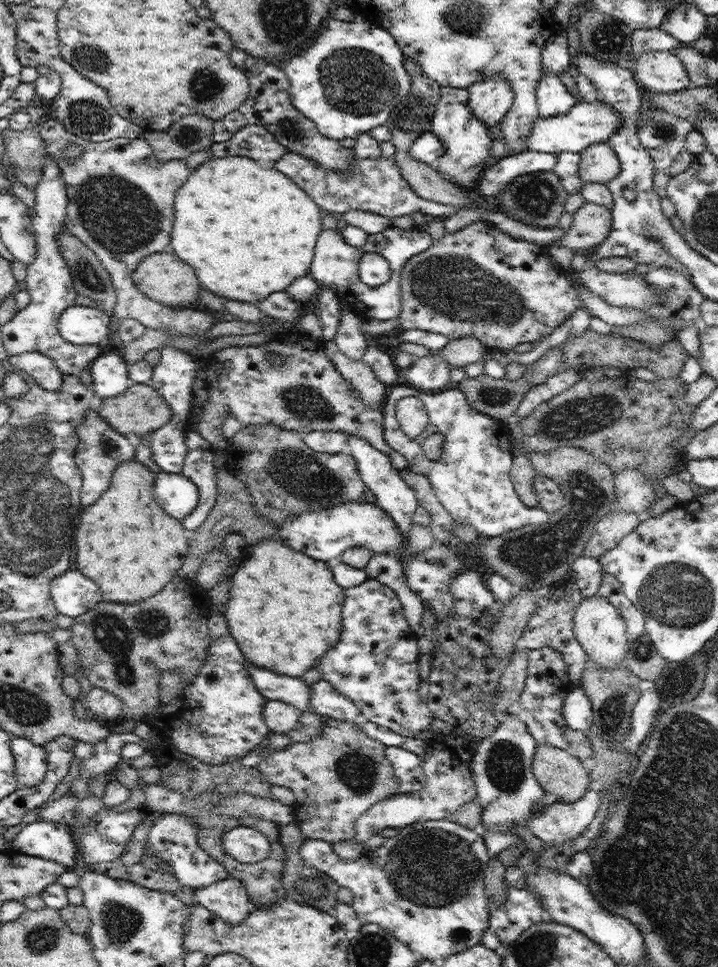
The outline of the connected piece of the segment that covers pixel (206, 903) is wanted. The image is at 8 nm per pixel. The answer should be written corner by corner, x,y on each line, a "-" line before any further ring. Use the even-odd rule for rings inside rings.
226,876
206,888
194,888
200,905
230,925
244,923
255,909
241,880

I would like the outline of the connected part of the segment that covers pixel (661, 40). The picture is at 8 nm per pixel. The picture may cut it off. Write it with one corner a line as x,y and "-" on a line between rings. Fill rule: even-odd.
661,27
659,28
638,28
636,30
633,30
633,38
631,40
631,43
632,43
632,48
633,48
632,49
632,62
634,62
634,59
652,50
654,52
658,52
659,50
674,51
675,48
679,48
680,45
684,45
684,44
679,44
679,42
671,34
668,34
665,30
662,30

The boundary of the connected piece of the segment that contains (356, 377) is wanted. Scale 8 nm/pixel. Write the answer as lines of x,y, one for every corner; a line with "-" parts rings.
334,340
324,342
324,344
326,356
329,356
332,363
334,362
336,371
342,374
342,377
346,376
346,380
350,380
351,386
357,389
365,407
382,408
390,388
376,379
372,368
365,362
348,360
346,354
336,348

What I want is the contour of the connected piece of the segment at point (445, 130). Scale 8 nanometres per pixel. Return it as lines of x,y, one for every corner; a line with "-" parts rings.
441,87
440,101
435,108
431,131
438,136
445,148
435,167
444,178
461,189
470,191
478,184
484,168
493,162
488,157
492,148
490,129
471,112
468,89

